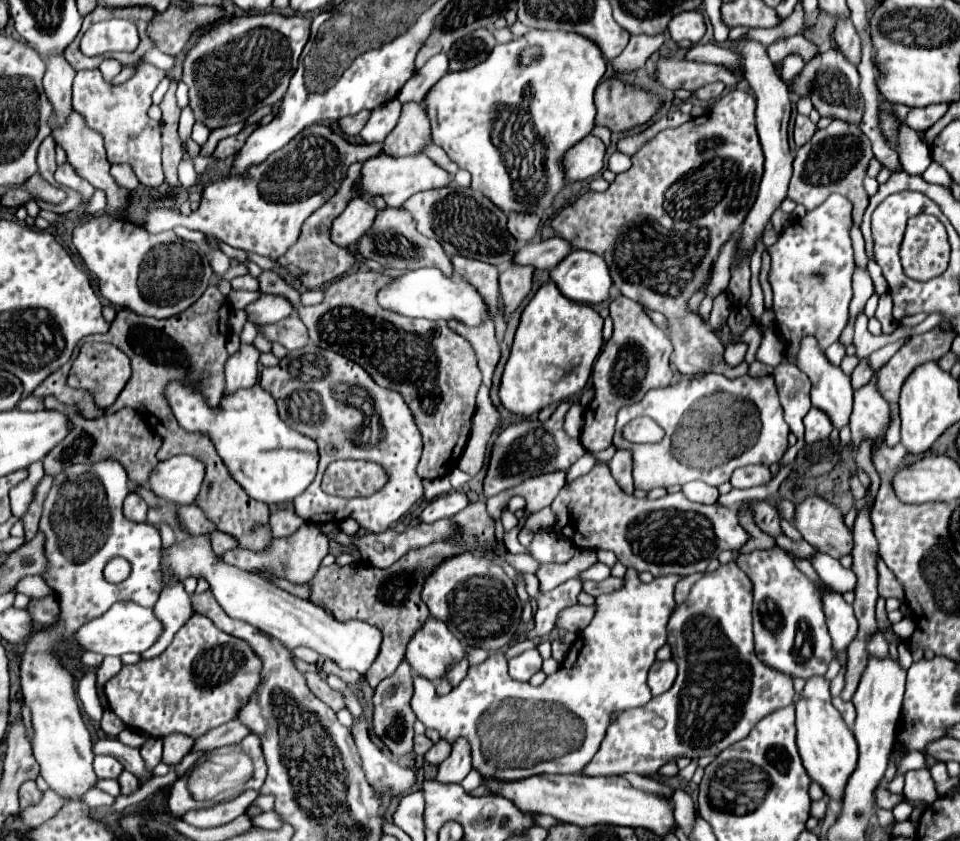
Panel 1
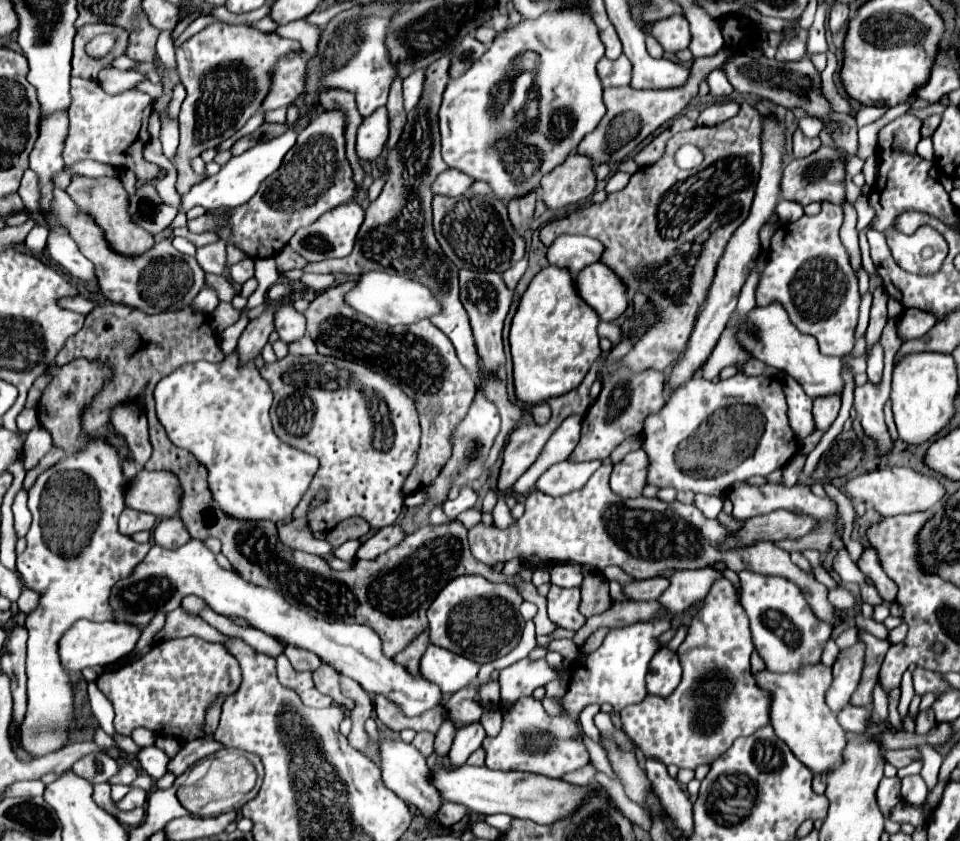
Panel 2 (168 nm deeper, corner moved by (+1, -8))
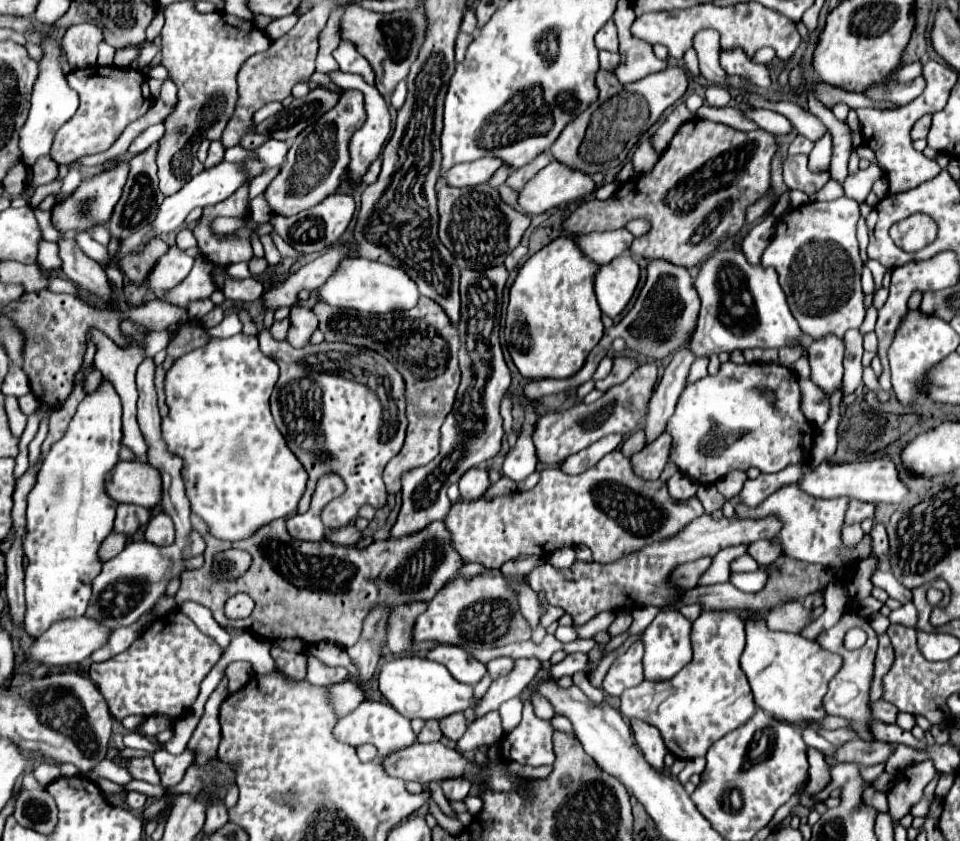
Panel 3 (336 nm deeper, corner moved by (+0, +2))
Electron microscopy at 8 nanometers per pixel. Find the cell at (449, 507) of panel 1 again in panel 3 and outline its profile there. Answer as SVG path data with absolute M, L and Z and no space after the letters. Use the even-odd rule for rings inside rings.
M483 468L467 470L459 480L461 500L477 500L477 498L481 498L483 492L487 490L487 486L489 486L487 470L483 470Z

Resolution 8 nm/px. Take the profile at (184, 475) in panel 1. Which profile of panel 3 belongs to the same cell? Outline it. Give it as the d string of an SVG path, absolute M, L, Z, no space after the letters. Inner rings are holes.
M119 462L119 466L111 470L107 494L111 494L117 502L155 508L163 494L161 474L147 462Z

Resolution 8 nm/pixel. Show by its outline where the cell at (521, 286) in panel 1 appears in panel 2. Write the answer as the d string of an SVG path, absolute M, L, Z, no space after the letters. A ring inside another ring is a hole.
M520 260L518 264L514 264L510 270L506 270L506 272L502 274L502 278L504 278L504 282L506 282L506 286L508 286L510 290L516 288L518 280L522 278L522 274L524 274L524 270L526 270L526 264L528 264L528 260Z

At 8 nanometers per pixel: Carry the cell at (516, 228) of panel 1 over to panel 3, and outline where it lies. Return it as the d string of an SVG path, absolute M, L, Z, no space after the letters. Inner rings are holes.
M539 154L539 158L535 158L535 162L529 162L529 166L521 166L519 170L513 170L513 172L509 174L509 178L505 180L505 184L507 184L509 188L513 188L515 192L521 192L523 186L525 186L543 166L547 166L551 160L553 160L551 154Z

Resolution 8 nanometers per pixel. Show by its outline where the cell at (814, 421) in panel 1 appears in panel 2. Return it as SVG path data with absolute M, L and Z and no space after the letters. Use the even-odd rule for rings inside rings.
M822 396L822 398L814 400L812 414L814 414L818 430L828 430L830 428L830 424L838 416L840 402L842 402L842 396Z

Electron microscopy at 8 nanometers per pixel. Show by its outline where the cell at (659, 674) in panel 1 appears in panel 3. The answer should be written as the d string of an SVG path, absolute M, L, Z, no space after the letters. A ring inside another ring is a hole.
M669 610L669 612L659 612L653 622L647 626L641 642L645 644L645 658L643 658L643 666L645 666L645 678L647 680L671 680L689 660L691 660L691 642L689 642L689 634L691 634L691 622L677 610Z

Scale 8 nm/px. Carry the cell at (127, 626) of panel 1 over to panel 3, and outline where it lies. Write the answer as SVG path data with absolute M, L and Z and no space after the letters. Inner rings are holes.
M69 618L69 620L59 620L55 622L45 634L41 634L33 646L29 648L29 660L33 662L43 662L43 664L51 664L51 666L71 666L71 664L79 664L85 658L89 658L95 650L103 648L109 642L109 634L111 628L103 626L101 622L97 622L95 618Z

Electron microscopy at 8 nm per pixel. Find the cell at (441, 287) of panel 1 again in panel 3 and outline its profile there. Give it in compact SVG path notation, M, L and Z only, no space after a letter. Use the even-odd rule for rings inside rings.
M343 258L333 276L319 288L319 300L331 306L353 308L373 314L411 310L417 304L419 296L421 294L417 290L417 284L403 270L367 258Z

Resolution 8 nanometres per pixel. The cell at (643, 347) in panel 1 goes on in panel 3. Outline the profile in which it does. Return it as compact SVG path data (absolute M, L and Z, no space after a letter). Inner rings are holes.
M641 366L623 384L611 386L593 404L579 404L563 412L547 412L539 418L533 436L537 458L545 464L561 464L563 458L591 446L609 434L631 434L647 416L647 406L657 382L657 366Z

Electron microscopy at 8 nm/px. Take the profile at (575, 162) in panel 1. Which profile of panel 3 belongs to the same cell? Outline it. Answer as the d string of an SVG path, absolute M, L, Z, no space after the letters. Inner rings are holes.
M553 160L527 182L519 194L519 204L531 214L543 214L563 202L587 196L593 188L591 176Z

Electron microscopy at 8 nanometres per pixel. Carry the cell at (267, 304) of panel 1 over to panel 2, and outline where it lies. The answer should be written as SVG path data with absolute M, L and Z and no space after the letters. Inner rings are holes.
M282 306L276 312L276 332L280 334L280 340L284 340L286 344L300 340L306 334L304 314L296 312L292 306Z

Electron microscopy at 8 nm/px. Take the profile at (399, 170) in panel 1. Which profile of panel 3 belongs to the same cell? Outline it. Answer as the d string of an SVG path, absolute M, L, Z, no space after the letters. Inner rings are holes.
M479 158L473 162L455 164L443 174L443 180L449 186L477 186L487 182L501 164L503 162L499 162L499 158Z

